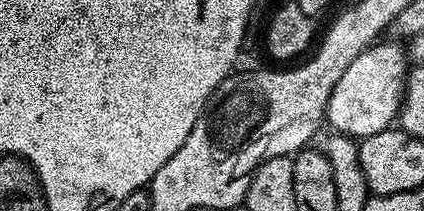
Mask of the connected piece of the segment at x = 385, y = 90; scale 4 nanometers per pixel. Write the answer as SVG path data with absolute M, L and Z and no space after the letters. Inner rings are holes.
M377 41L358 53L358 57L350 61L346 73L342 73L338 85L334 85L326 116L327 126L332 126L333 132L351 135L359 141L374 133L387 131L397 122L400 105L404 102L406 51L399 42L384 42Z

